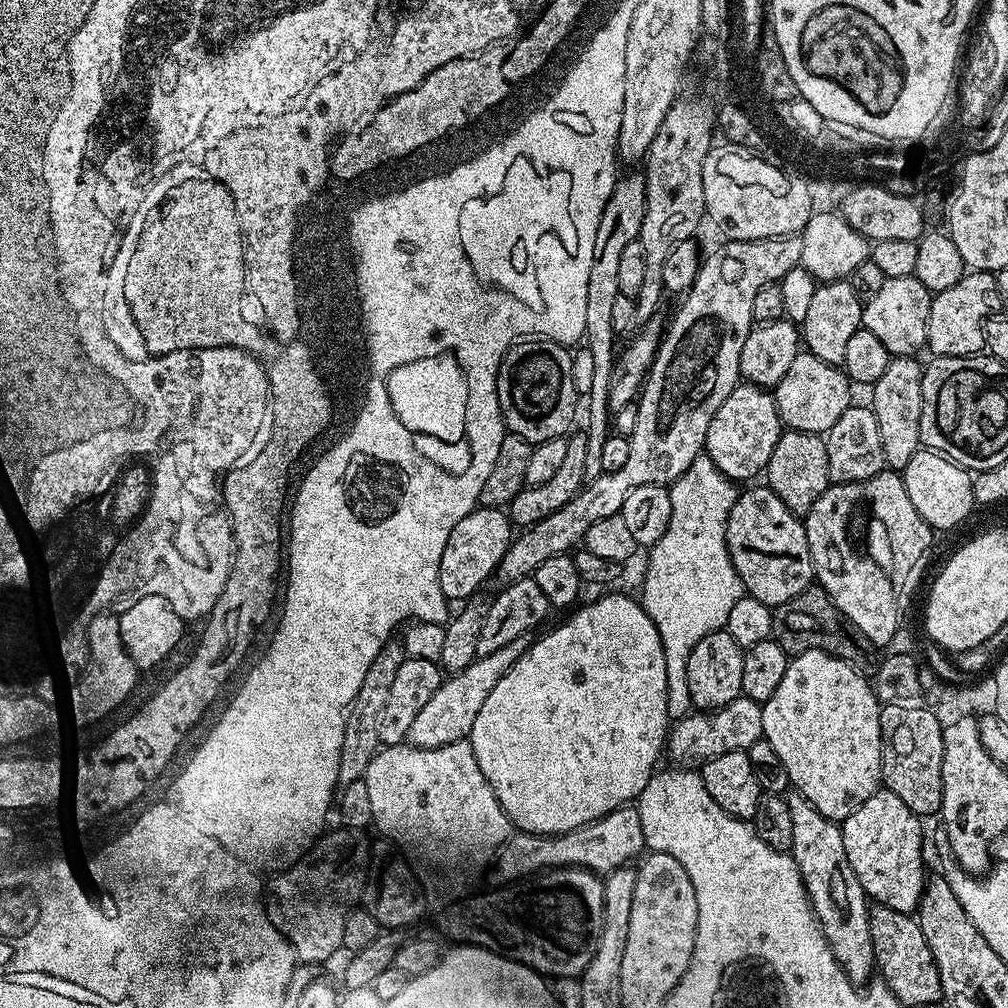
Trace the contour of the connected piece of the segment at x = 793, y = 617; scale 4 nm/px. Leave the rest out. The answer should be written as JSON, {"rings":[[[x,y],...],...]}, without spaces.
{"rings":[[[795,592],[790,598],[779,601],[775,605],[776,627],[774,635],[776,639],[786,646],[786,650],[793,654],[803,654],[813,650],[830,652],[840,659],[851,662],[855,667],[868,674],[879,673],[882,667],[882,652],[877,645],[871,644],[866,638],[866,634],[859,628],[853,626],[848,617],[834,602],[834,598],[826,600],[824,610],[808,612],[798,606],[800,596]]]}

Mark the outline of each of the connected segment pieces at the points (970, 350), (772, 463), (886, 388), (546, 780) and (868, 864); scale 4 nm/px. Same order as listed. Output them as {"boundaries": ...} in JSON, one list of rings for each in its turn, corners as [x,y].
{"boundaries":[[[[964,270],[954,282],[935,289],[929,295],[924,327],[923,351],[933,356],[970,356],[985,347],[984,325],[998,304],[996,282],[988,270]]],[[[781,431],[770,450],[770,458],[762,469],[768,488],[780,499],[782,506],[786,506],[788,513],[801,522],[807,521],[822,494],[830,487],[824,441],[825,437],[820,434]]],[[[894,358],[890,366],[886,366],[886,374],[871,385],[870,407],[874,410],[874,422],[878,422],[878,443],[882,445],[882,458],[888,470],[904,469],[920,444],[918,406],[921,369],[915,368],[912,362],[908,358]]],[[[612,598],[609,604],[597,603],[576,613],[571,620],[558,626],[546,638],[534,642],[517,660],[503,672],[482,694],[482,702],[478,702],[478,710],[470,718],[466,735],[472,753],[478,762],[490,786],[498,794],[498,798],[512,813],[515,823],[521,829],[541,834],[559,834],[571,832],[583,824],[602,818],[606,814],[616,812],[635,796],[647,793],[652,776],[665,759],[664,743],[668,740],[668,687],[666,686],[666,666],[664,665],[662,642],[656,633],[656,627],[648,620],[647,614],[639,603],[628,598]]],[[[884,782],[842,824],[846,850],[860,883],[868,892],[886,898],[890,906],[913,914],[925,911],[930,895],[928,886],[932,882],[932,863],[936,860],[932,832],[924,816],[925,813],[900,790]]]]}

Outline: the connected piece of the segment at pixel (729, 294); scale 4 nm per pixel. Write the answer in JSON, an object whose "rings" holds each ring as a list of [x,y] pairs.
{"rings":[[[725,239],[723,243],[717,243],[713,247],[696,281],[680,298],[682,300],[672,322],[667,323],[656,357],[640,388],[638,422],[632,431],[630,454],[626,462],[622,462],[622,466],[604,468],[598,474],[598,478],[590,482],[590,486],[579,489],[575,495],[568,498],[573,500],[565,499],[563,501],[565,504],[561,508],[549,507],[547,509],[549,512],[545,516],[538,517],[536,525],[525,534],[524,541],[520,544],[521,565],[535,565],[536,560],[544,552],[555,548],[567,548],[573,542],[579,541],[584,535],[586,526],[590,526],[590,522],[594,522],[598,514],[621,511],[626,498],[630,498],[632,488],[655,480],[679,481],[681,479],[679,476],[695,462],[696,455],[698,457],[701,455],[702,430],[706,430],[706,418],[710,418],[714,406],[718,406],[718,402],[727,398],[738,384],[736,359],[752,324],[754,294],[758,294],[758,290],[775,285],[776,281],[782,278],[782,274],[786,274],[786,270],[797,267],[800,259],[800,246],[795,239],[753,241]]]}

